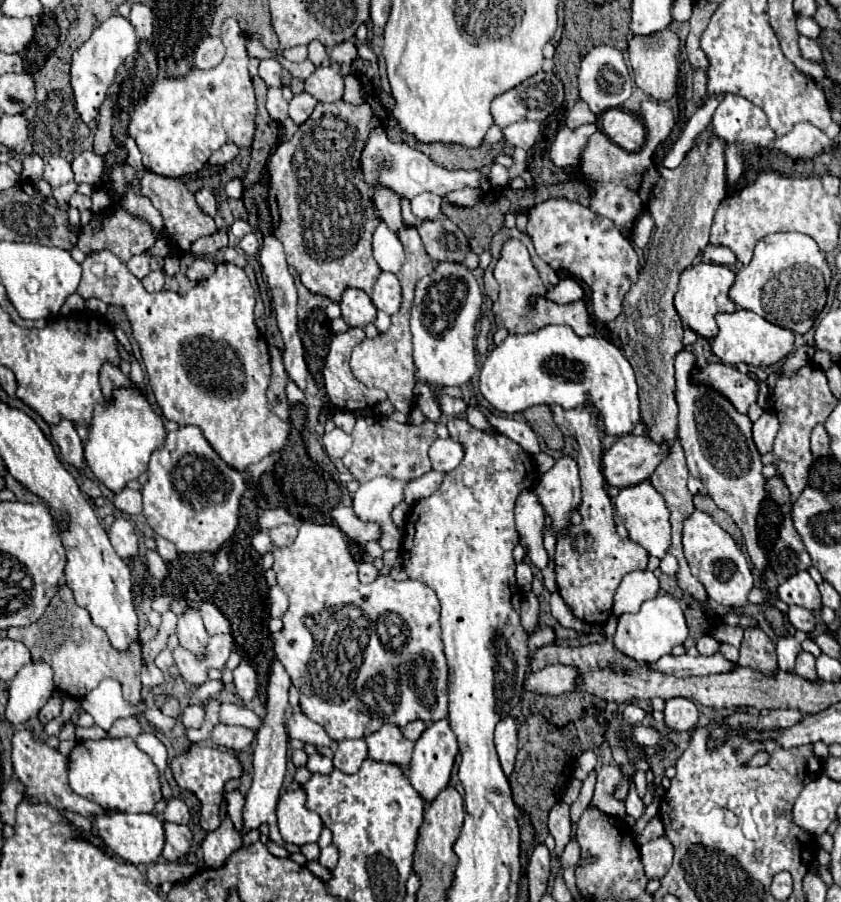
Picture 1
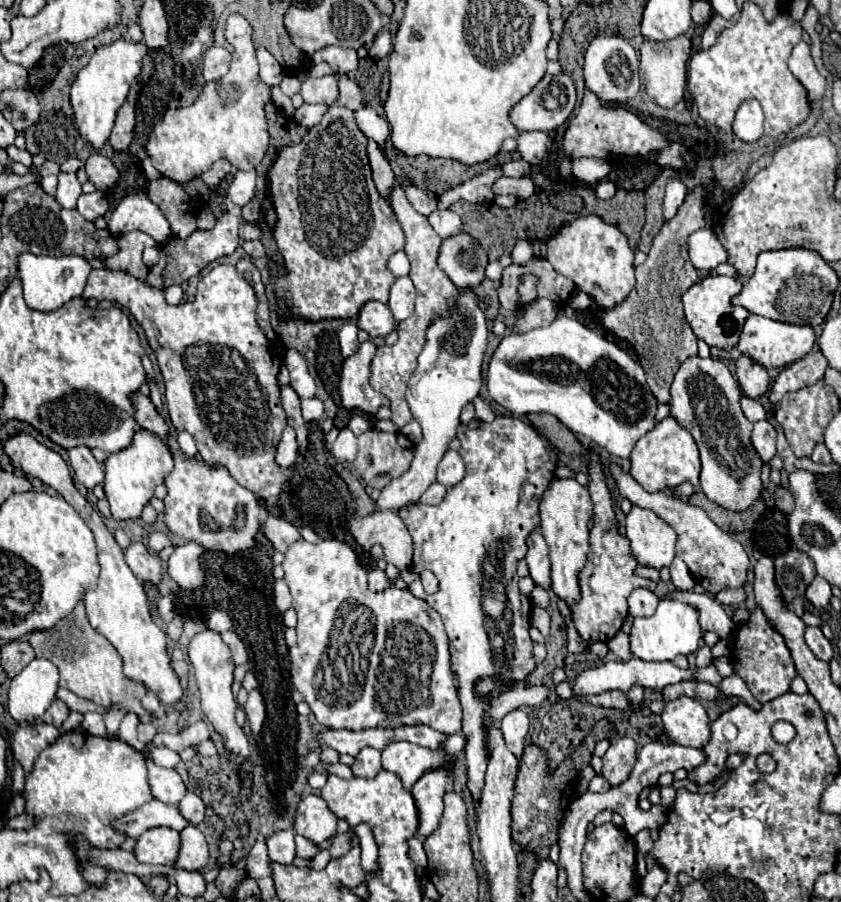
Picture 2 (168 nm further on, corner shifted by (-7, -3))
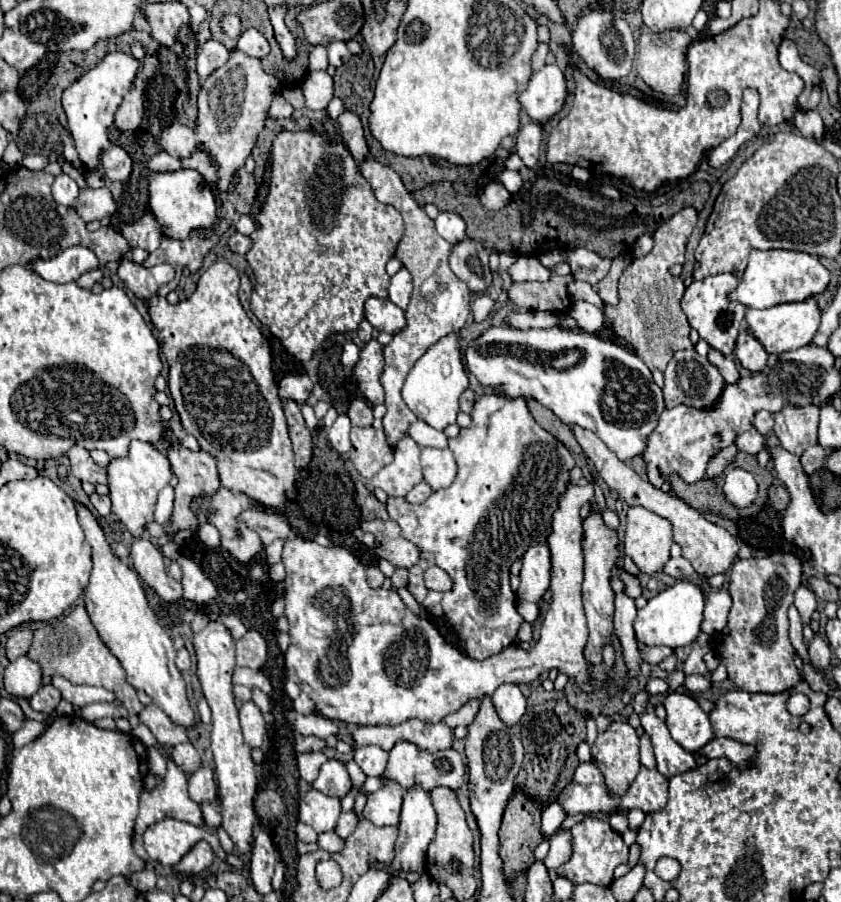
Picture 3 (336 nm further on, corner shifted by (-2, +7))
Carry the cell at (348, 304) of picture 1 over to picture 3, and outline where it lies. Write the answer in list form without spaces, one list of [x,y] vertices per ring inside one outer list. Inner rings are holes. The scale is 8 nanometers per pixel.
[[[368,298],[364,306],[364,316],[376,330],[388,334],[396,334],[406,326],[404,310],[400,310],[388,298]]]

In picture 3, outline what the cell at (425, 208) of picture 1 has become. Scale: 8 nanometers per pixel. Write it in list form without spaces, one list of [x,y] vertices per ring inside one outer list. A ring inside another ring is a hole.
[[[440,212],[436,218],[434,218],[434,226],[436,226],[436,230],[438,230],[438,234],[444,238],[444,240],[448,240],[450,244],[456,244],[456,242],[460,242],[460,240],[464,240],[466,238],[466,224],[464,224],[464,220],[458,216],[458,214],[454,214],[454,212]]]

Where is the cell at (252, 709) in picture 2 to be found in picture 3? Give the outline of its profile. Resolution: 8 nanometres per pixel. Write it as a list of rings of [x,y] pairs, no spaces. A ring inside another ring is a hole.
[[[252,700],[244,702],[240,708],[240,726],[244,732],[244,740],[250,748],[260,748],[264,744],[266,722],[260,708]]]

